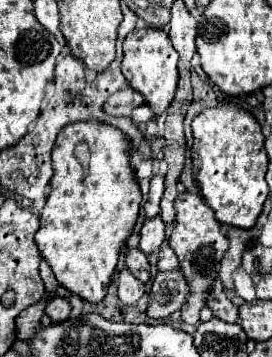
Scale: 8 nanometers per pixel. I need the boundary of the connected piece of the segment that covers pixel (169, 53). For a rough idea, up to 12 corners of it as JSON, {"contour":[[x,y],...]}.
{"contour":[[162,29],[124,39],[122,73],[156,117],[174,101],[178,53]]}

